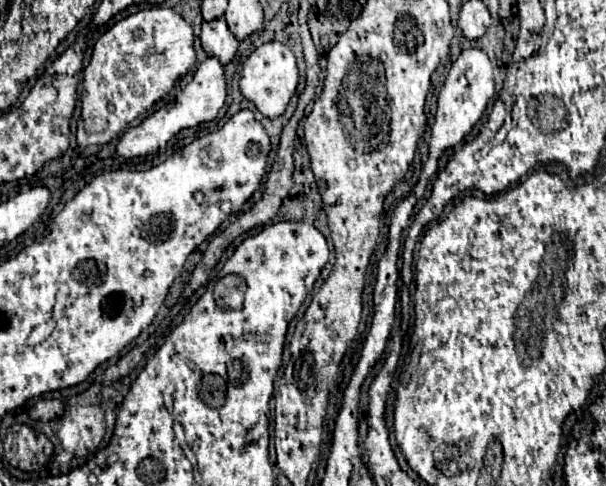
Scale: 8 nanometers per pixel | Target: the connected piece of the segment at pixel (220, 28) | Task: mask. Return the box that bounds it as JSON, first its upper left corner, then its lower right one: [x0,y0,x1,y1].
[200,17,238,65]

